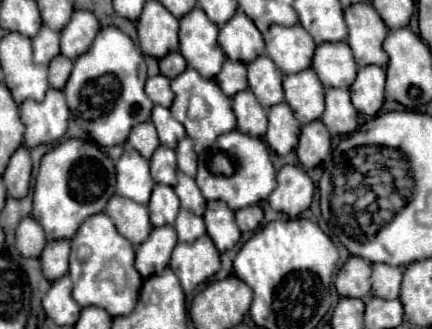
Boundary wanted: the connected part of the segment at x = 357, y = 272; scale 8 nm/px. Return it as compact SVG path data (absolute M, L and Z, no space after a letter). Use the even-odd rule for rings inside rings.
M350 256L348 262L340 268L334 284L340 296L366 298L370 294L370 276L372 276L372 264L364 258Z

